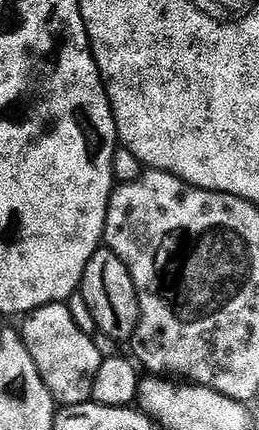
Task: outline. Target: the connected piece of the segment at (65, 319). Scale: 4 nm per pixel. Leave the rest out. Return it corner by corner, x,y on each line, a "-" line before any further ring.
68,303
48,304
35,309
20,321
19,331
27,346
27,354
31,354
31,362
35,362
35,370
39,370
58,405
79,406
93,400
95,374
99,374
103,351
93,336
79,330
75,318
71,318

